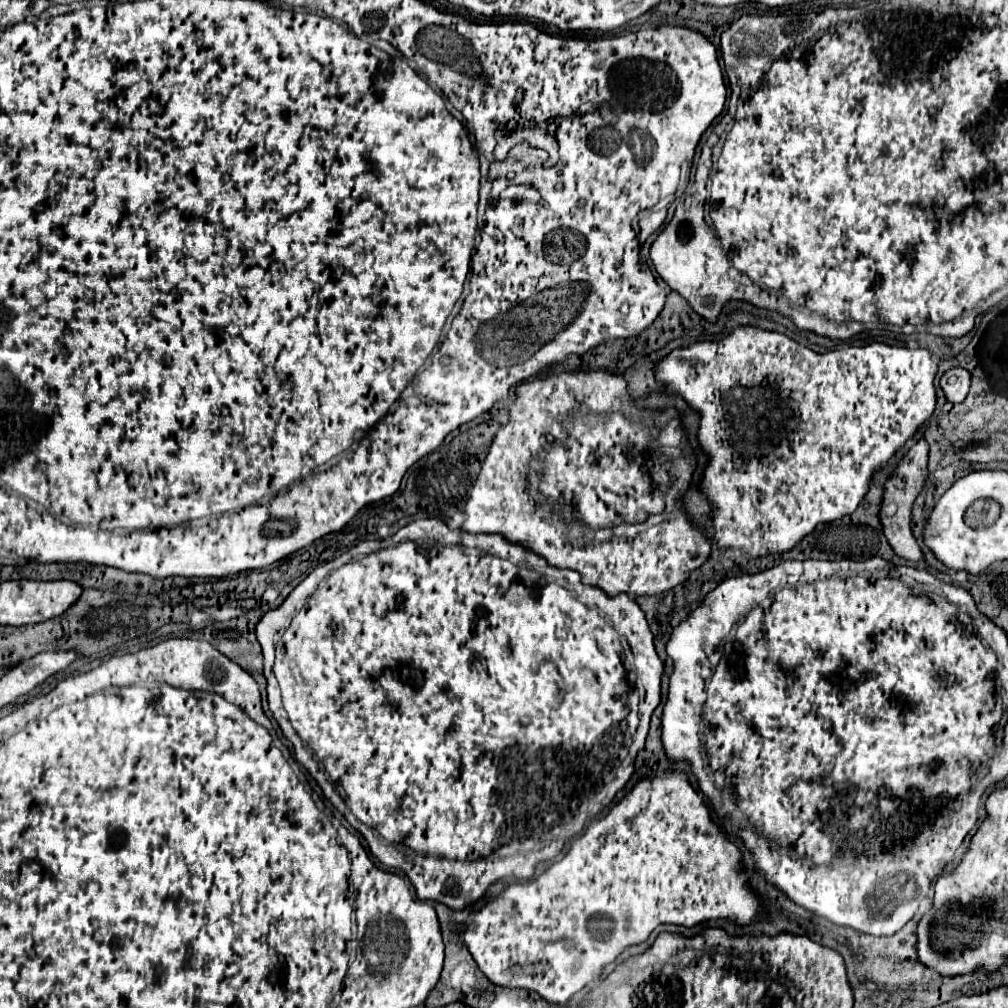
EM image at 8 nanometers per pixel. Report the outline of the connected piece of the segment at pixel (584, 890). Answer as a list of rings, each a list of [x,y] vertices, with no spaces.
[[[680,763],[680,769],[670,773],[670,775],[660,775],[654,779],[644,779],[640,783],[636,783],[636,787],[602,819],[596,819],[588,825],[588,831],[582,833],[580,837],[574,839],[570,851],[556,861],[548,871],[544,871],[538,879],[528,881],[528,883],[514,883],[510,887],[506,887],[496,899],[488,901],[472,919],[470,927],[464,933],[464,941],[474,957],[474,961],[478,963],[480,971],[494,983],[500,987],[520,987],[520,989],[532,989],[536,991],[540,997],[544,997],[550,1003],[568,1003],[568,999],[580,991],[584,985],[588,985],[594,977],[600,975],[602,967],[606,963],[612,963],[616,959],[618,953],[622,953],[628,945],[632,943],[642,943],[648,939],[648,935],[652,933],[652,929],[656,929],[660,923],[676,923],[676,925],[686,925],[692,927],[700,921],[708,921],[708,919],[730,919],[736,923],[750,923],[754,919],[754,915],[760,911],[760,903],[758,899],[750,893],[750,889],[746,887],[746,875],[742,873],[740,867],[740,853],[738,849],[728,843],[724,839],[724,835],[720,833],[720,829],[712,823],[708,807],[704,805],[702,797],[694,791],[694,787],[688,783],[688,777],[684,775],[686,765]]]

